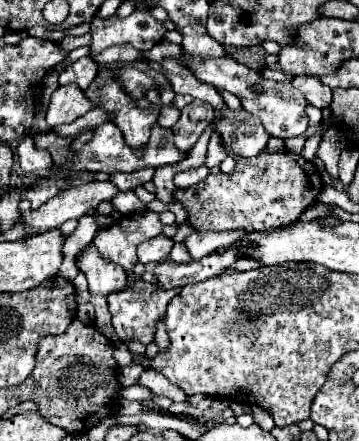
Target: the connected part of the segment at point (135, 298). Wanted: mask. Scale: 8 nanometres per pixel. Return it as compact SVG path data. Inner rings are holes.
M136 279L134 283L130 283L128 289L122 289L120 293L112 293L112 297L108 297L108 311L112 315L112 325L114 325L120 341L128 343L130 339L136 339L144 345L152 343L154 333L156 333L156 323L166 315L168 303L178 293L180 293L178 289L176 291L164 291L162 287L158 287L154 283L146 283L142 279Z

